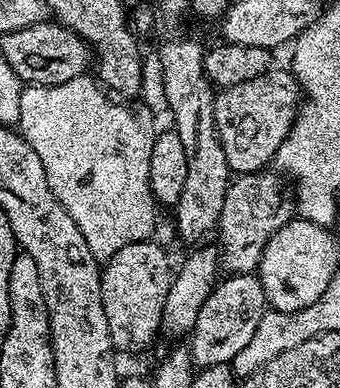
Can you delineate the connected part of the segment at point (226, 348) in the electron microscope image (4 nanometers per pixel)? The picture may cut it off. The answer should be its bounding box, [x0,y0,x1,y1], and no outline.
[189,274,269,369]

